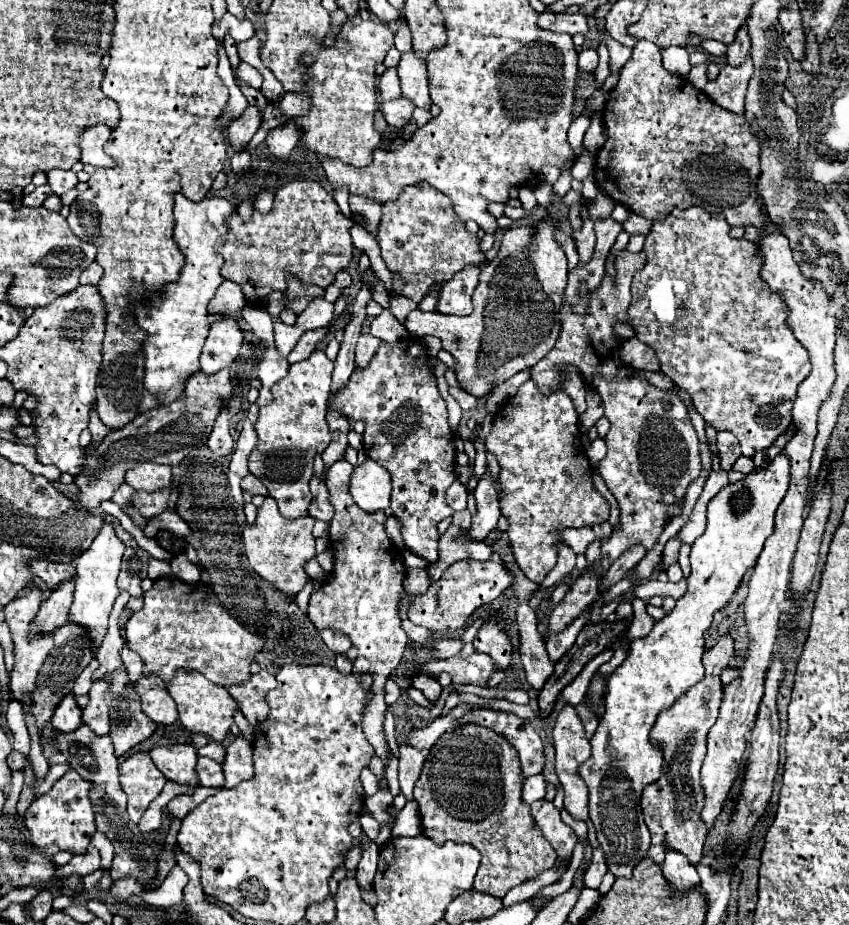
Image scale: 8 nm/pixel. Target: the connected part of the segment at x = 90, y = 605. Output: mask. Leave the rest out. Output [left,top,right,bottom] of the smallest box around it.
[71,521,125,649]

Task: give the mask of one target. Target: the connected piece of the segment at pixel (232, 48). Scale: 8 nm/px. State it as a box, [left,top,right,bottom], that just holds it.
[223,37,239,76]

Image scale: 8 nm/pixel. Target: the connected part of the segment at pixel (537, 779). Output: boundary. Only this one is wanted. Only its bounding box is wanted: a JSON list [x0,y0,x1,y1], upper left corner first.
[523,775,545,805]

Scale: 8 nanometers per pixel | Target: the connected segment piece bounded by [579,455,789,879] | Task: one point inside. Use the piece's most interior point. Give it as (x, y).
(660, 667)

